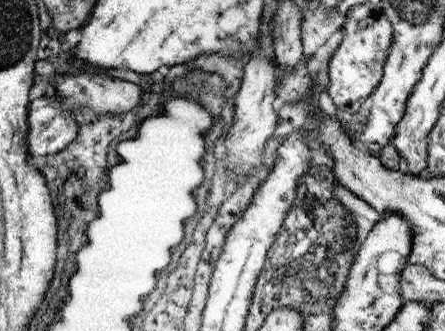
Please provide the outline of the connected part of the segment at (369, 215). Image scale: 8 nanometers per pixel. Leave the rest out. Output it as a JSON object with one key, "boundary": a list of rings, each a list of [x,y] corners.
{"boundary":[[[336,180],[332,182],[333,194],[338,198],[348,209],[355,213],[355,220],[359,224],[358,242],[361,242],[370,233],[371,227],[380,219],[381,214],[374,211],[369,206],[369,203],[360,199],[356,194],[340,185]]]}

